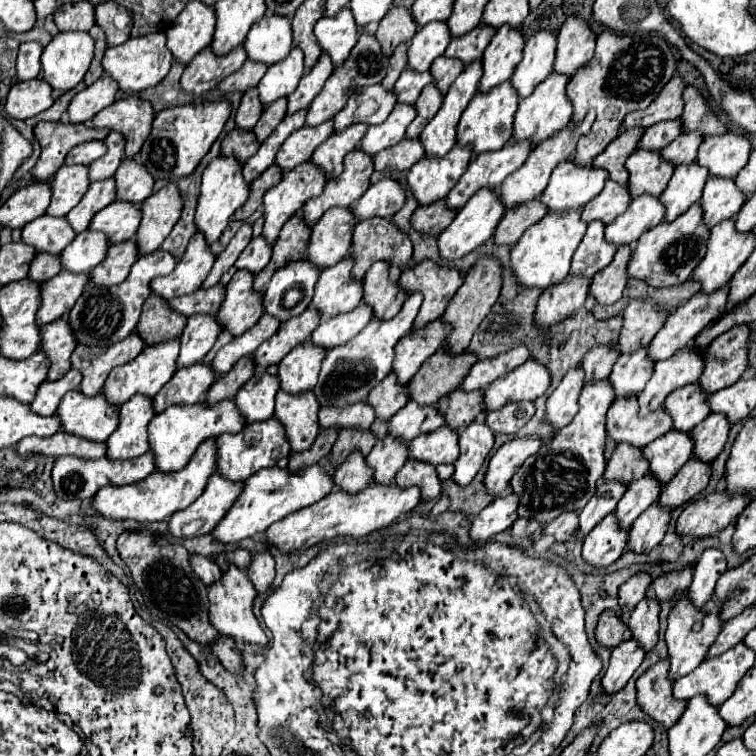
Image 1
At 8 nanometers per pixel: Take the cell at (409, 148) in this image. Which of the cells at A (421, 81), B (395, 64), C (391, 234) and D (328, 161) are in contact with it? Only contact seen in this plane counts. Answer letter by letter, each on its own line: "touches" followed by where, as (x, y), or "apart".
A: apart
B: apart
C: apart
D: apart

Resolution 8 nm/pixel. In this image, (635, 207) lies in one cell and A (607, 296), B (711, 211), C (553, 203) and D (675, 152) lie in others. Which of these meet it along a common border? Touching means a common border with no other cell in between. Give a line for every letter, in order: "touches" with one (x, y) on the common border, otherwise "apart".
A: touches (624, 245)
B: apart
C: apart
D: apart

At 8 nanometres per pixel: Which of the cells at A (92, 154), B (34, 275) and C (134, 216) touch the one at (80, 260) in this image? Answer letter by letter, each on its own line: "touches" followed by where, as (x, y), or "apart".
A: apart
B: touches (59, 262)
C: touches (102, 233)

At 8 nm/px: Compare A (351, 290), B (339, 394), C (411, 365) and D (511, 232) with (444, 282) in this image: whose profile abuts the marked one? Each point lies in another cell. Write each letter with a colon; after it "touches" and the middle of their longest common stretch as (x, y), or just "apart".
A: apart
B: touches (419, 307)
C: touches (426, 325)
D: apart

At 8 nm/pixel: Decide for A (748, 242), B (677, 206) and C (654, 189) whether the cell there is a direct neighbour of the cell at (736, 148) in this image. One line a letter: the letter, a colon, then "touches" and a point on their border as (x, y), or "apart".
A: apart
B: touches (703, 168)
C: apart

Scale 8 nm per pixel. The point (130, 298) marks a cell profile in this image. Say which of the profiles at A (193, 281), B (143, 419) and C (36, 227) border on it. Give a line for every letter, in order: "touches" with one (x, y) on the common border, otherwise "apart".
A: touches (161, 276)
B: apart
C: apart

